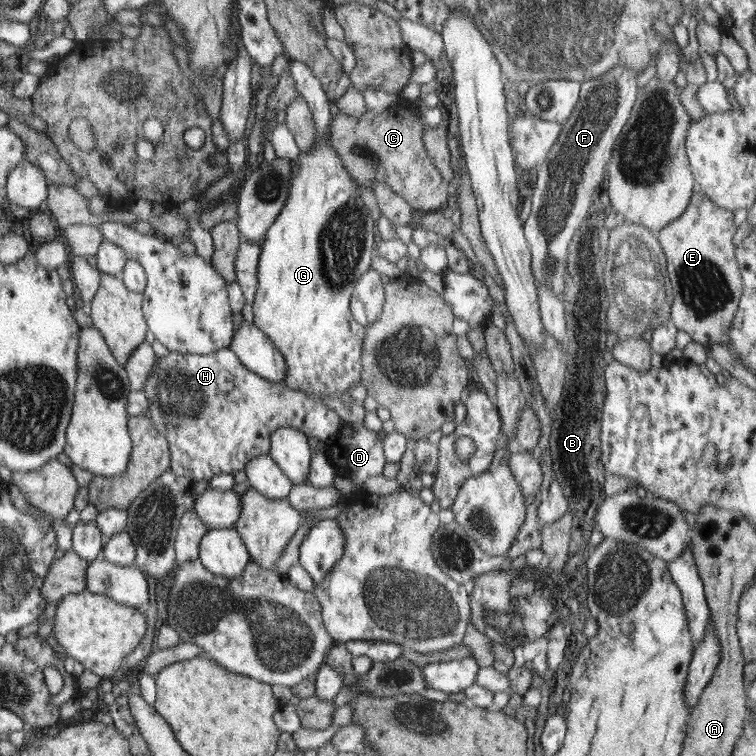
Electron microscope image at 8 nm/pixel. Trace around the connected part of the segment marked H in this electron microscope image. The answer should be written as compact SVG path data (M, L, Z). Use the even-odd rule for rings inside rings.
M223 348L206 355L169 351L167 356L157 358L155 367L153 368L153 374L151 377L148 377L142 390L145 392L146 398L148 399L148 410L145 416L148 416L151 419L156 430L164 435L168 444L170 444L172 459L171 470L180 476L192 475L193 479L197 481L210 481L216 474L233 474L236 470L245 470L248 462L254 459L255 456L266 455L270 452L271 436L277 428L292 427L293 429L302 430L306 436L318 437L319 439L326 441L339 430L339 424L341 423L338 414L332 408L324 405L322 401L314 400L311 396L308 396L301 390L292 390L284 382L276 383L274 381L269 381L264 377L261 377L258 373L252 372L251 369L236 356L236 353L231 348Z

